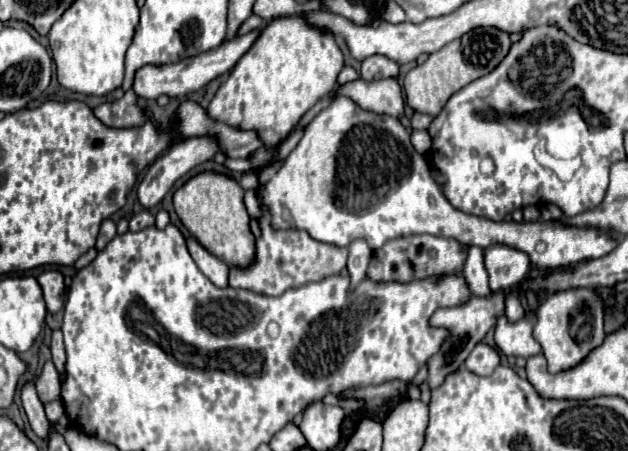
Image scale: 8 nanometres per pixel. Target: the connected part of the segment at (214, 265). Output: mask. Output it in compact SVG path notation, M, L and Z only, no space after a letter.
M188 238L188 250L196 262L196 266L202 270L202 274L218 288L226 288L228 286L228 266L212 256L206 248L202 248L196 238Z

